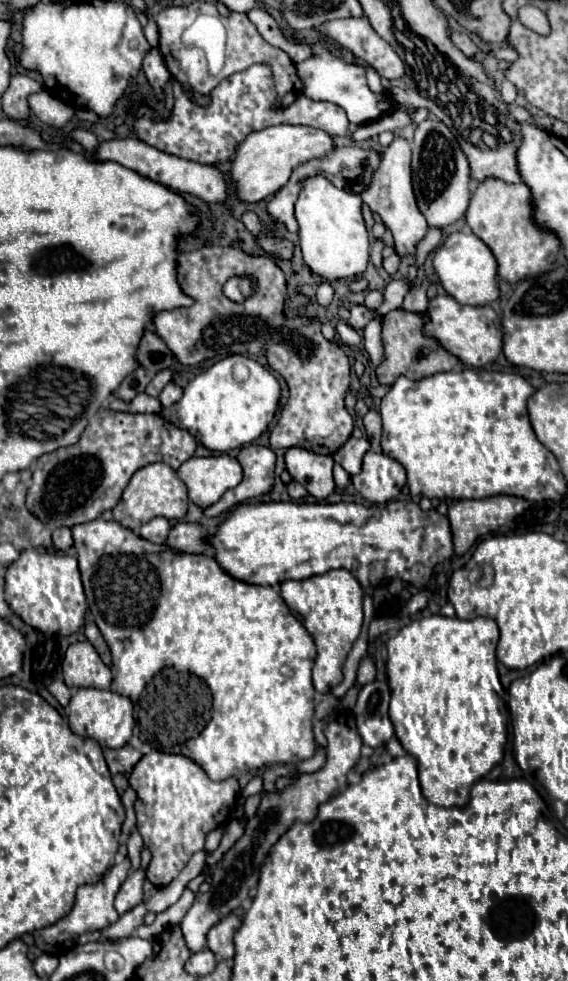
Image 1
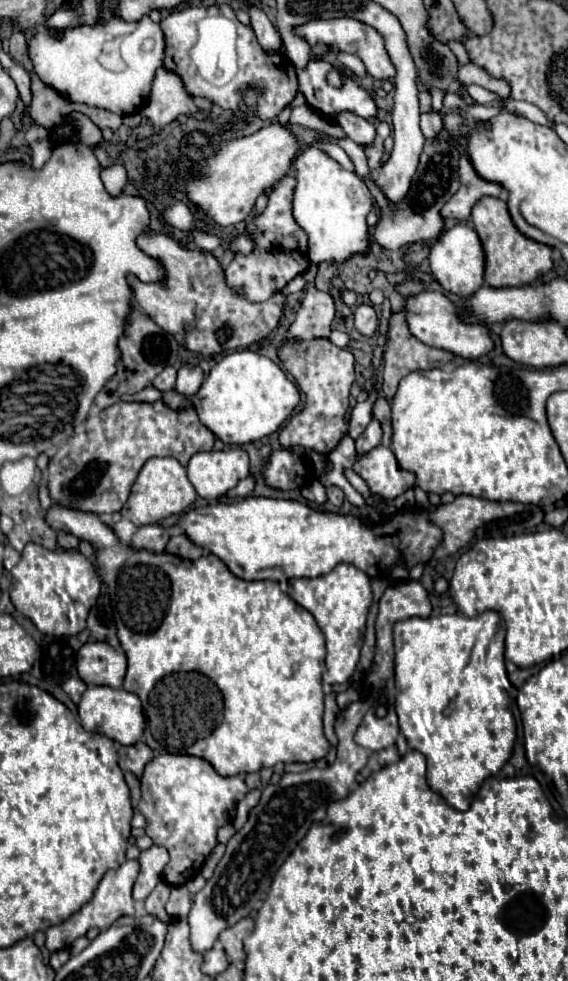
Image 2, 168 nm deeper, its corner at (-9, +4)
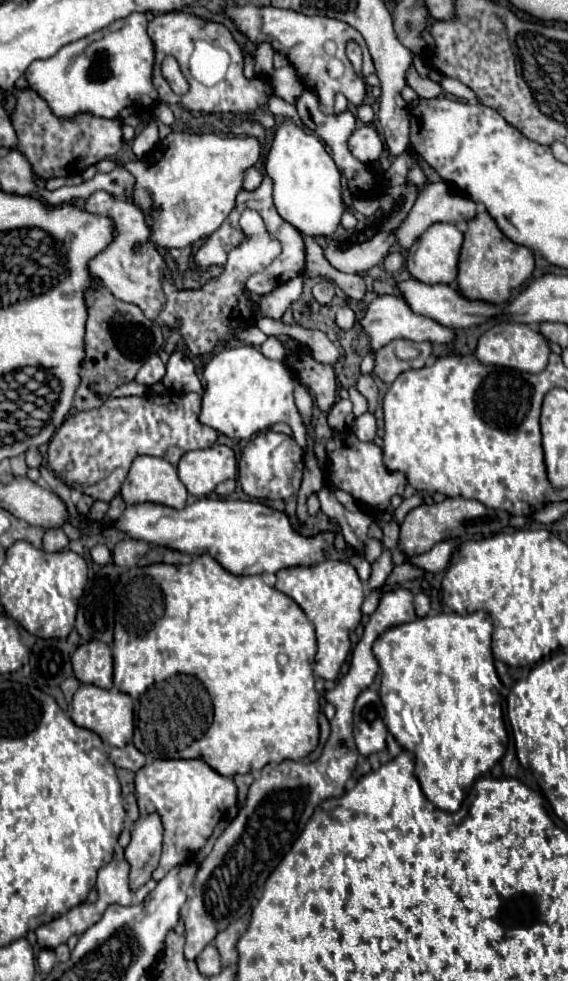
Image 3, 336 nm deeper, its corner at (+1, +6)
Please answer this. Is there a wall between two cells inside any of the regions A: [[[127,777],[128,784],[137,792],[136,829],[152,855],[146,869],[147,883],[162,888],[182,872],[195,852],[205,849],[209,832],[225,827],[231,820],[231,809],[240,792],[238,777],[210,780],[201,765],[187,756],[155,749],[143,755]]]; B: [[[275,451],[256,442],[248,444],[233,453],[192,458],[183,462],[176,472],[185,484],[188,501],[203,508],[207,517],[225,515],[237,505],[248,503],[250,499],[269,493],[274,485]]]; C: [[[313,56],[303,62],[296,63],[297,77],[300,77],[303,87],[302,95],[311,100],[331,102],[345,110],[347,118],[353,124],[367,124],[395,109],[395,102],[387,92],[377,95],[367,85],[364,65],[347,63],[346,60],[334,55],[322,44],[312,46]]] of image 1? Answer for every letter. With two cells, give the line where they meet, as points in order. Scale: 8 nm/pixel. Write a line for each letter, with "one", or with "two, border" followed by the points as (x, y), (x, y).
A: one
B: two, border (235, 454), (234, 456), (242, 470), (240, 481), (217, 501), (203, 510)
C: one

